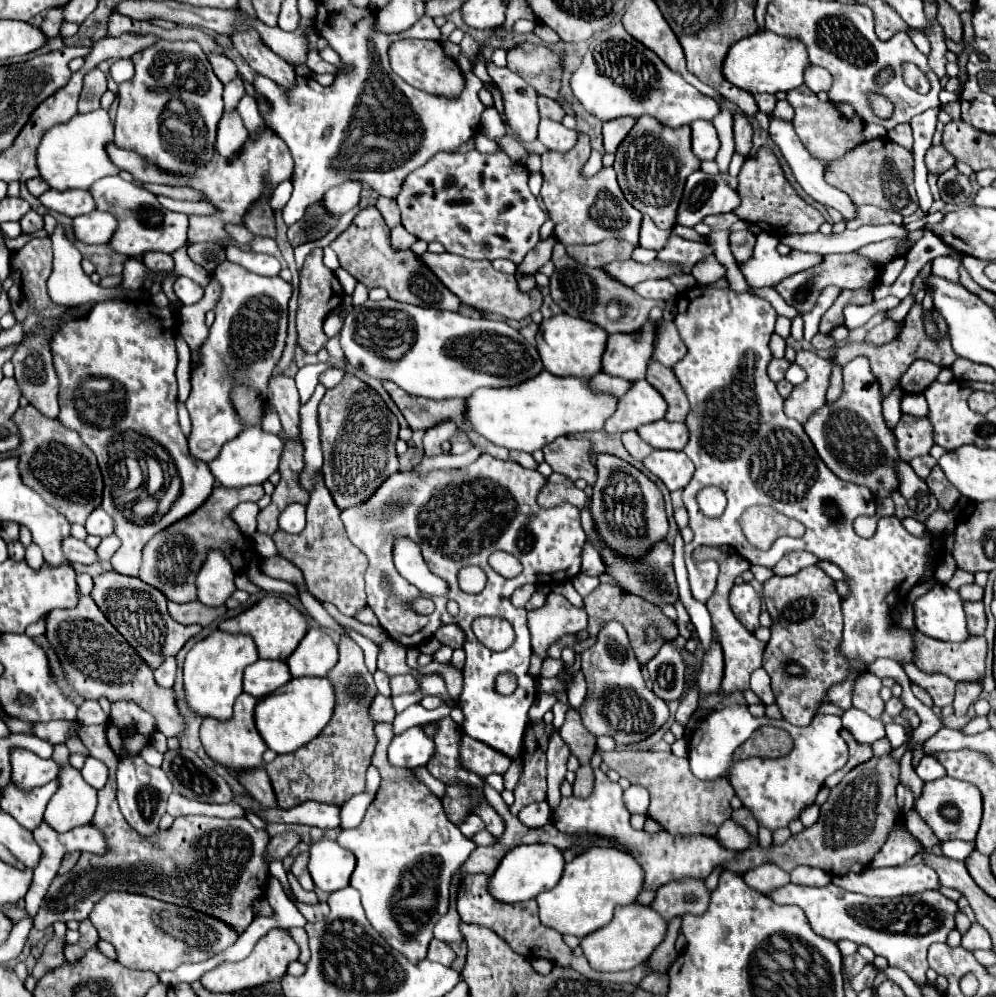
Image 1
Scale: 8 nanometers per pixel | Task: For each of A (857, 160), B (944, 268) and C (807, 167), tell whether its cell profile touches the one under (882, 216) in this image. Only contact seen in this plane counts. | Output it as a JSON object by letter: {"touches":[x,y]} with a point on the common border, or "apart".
{"A":{"touches":[882,208]},"B":"apart","C":{"touches":[855,214]}}

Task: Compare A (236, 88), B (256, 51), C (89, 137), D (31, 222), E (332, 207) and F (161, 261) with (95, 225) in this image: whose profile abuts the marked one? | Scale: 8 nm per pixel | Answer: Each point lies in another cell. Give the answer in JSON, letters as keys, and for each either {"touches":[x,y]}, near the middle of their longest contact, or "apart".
{"A":"apart","B":"apart","C":"apart","D":"apart","E":"apart","F":"apart"}

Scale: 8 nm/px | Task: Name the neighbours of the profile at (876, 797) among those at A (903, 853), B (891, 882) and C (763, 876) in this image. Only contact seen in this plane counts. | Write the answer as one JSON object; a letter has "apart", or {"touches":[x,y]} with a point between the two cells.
{"A":{"touches":[882,846]},"B":{"touches":[850,872]},"C":{"touches":[768,863]}}

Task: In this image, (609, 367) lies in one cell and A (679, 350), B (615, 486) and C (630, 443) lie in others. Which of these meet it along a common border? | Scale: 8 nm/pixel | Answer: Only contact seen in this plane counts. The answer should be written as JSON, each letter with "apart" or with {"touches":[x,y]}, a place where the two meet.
{"A":{"touches":[653,340]},"B":"apart","C":"apart"}

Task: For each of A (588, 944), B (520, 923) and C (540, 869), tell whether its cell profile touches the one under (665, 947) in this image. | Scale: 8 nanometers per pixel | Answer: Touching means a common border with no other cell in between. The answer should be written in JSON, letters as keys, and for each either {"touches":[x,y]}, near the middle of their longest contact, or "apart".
{"A":{"touches":[660,942]},"B":{"touches":[650,966]},"C":"apart"}

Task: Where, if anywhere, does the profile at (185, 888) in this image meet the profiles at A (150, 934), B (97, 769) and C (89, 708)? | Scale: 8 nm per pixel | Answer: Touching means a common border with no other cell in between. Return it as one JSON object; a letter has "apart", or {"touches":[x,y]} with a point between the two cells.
{"A":{"touches":[165,902]},"B":{"touches":[106,769]},"C":{"touches":[94,724]}}

